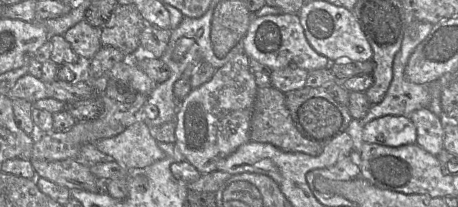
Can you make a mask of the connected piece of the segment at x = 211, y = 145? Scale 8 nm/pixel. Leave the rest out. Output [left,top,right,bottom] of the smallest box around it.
[175,52,258,174]

